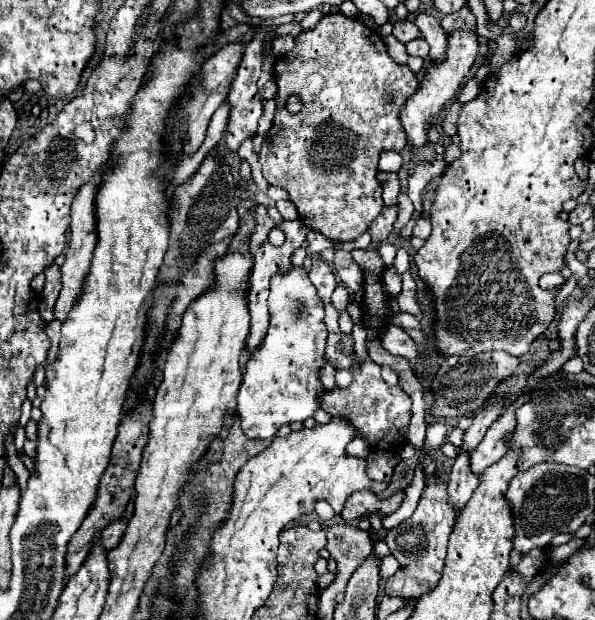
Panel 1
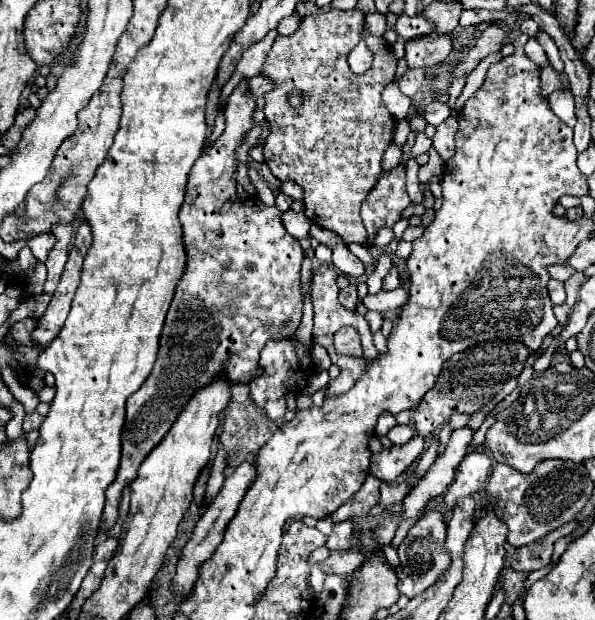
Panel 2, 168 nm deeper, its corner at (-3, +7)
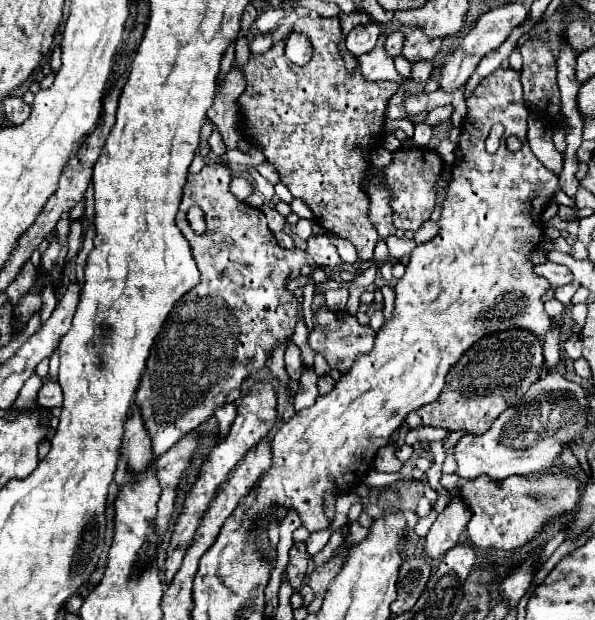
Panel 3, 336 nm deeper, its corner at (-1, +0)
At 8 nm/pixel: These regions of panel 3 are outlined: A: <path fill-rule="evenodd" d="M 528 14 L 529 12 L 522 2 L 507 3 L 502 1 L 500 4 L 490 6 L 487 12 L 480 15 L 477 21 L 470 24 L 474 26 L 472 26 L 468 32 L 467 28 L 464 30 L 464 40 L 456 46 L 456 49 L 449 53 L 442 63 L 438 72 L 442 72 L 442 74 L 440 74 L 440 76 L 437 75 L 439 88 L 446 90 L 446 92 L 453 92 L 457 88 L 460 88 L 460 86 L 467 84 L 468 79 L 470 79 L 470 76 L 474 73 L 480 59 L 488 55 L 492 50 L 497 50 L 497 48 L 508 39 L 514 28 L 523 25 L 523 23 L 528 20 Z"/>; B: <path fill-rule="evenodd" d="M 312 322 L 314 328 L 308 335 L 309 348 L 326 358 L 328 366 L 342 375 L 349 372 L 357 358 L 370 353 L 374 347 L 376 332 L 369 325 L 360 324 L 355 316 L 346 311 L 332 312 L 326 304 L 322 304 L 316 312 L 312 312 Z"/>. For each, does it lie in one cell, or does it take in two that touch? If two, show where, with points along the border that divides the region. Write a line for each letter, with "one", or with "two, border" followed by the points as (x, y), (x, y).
A: one
B: one

